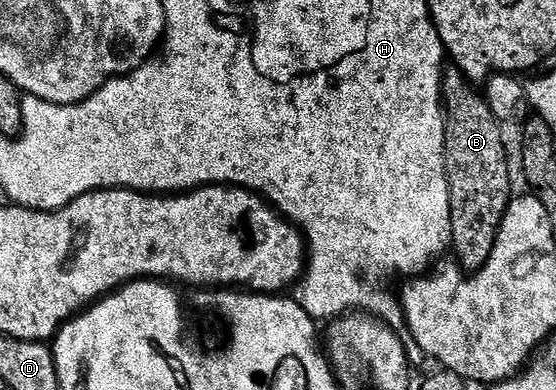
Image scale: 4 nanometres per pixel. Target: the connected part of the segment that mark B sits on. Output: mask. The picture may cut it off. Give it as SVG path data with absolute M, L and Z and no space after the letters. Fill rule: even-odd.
M451 66L444 71L443 115L447 121L447 189L449 190L449 202L451 203L451 248L453 249L454 259L464 273L467 274L479 271L489 262L489 258L493 254L493 246L497 242L497 234L503 221L503 215L507 213L507 208L513 199L513 191L511 192L511 168L507 165L507 144L503 141L504 125L500 124L497 117L493 114L493 110L489 110L486 95L480 89L478 92L471 84L474 83L463 75L463 71L460 68Z

